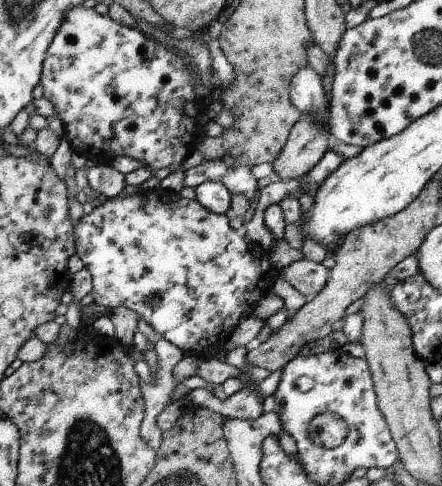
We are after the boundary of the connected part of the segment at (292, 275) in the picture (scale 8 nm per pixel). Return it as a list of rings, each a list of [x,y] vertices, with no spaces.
[[[305,258],[291,262],[281,270],[272,270],[273,280],[281,278],[295,288],[299,294],[309,300],[316,295],[326,283],[325,267]]]

